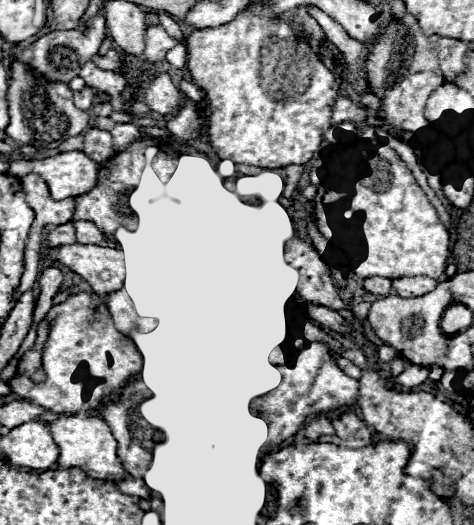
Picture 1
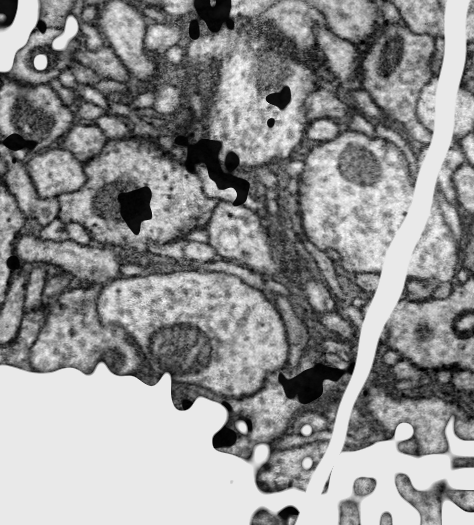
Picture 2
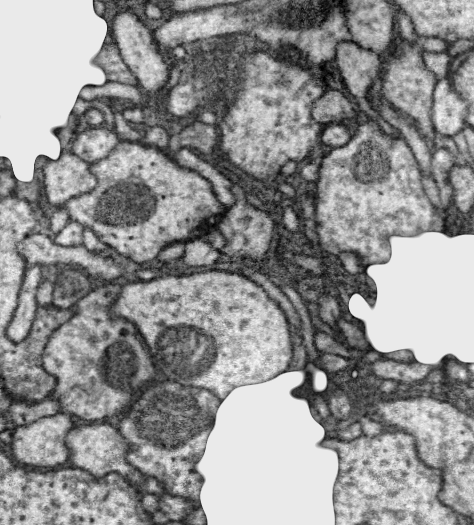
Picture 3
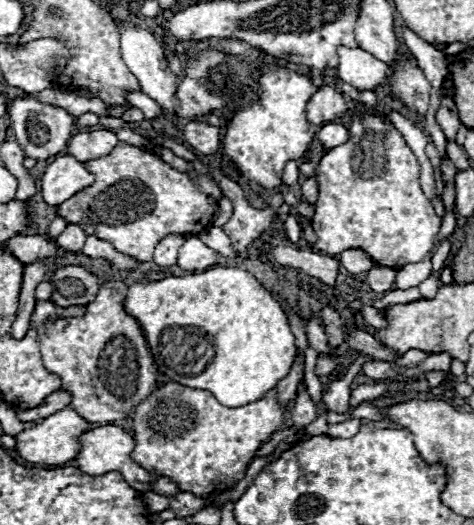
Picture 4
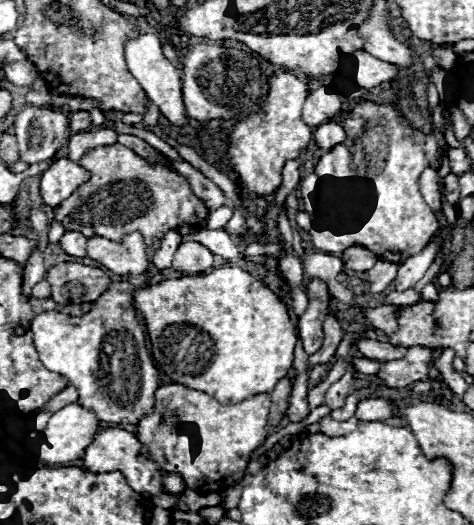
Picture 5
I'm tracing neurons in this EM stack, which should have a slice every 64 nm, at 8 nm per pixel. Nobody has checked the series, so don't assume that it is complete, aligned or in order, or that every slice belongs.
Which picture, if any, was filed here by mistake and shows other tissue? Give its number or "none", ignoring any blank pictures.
none

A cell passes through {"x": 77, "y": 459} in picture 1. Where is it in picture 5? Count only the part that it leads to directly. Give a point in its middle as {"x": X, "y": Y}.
{"x": 114, "y": 450}

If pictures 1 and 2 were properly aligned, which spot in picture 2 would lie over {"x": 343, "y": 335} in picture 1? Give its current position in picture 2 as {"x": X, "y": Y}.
{"x": 338, "y": 334}

